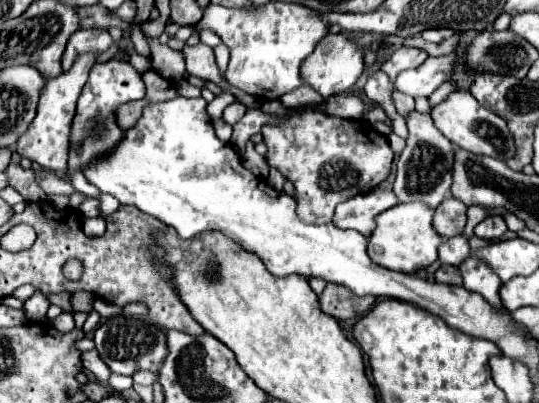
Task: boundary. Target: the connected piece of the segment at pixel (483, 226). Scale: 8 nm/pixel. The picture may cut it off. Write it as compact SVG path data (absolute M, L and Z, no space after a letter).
M491 216L491 218L485 218L481 224L477 224L475 236L489 240L489 238L499 238L501 234L505 234L505 230L507 230L507 226L505 226L503 218L501 216Z

